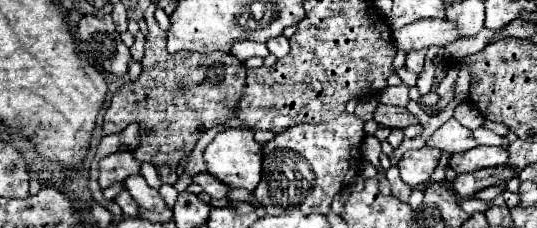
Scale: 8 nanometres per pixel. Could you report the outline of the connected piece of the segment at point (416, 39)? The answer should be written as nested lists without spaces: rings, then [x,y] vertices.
[[[417,20],[393,32],[393,42],[397,50],[411,52],[419,48],[427,48],[431,44],[445,46],[451,40],[457,40],[459,34],[449,20]]]

